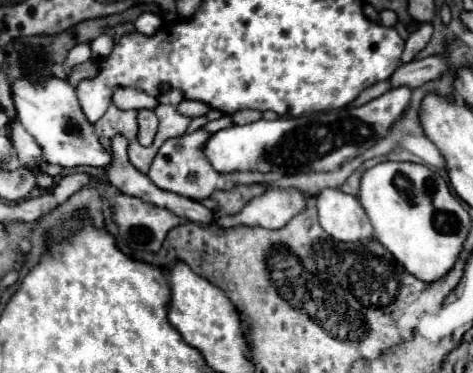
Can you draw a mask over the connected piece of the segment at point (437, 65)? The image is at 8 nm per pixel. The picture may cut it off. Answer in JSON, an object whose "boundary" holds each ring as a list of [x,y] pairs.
{"boundary":[[[433,55],[427,59],[419,59],[419,61],[409,61],[409,63],[401,63],[395,73],[391,75],[391,87],[421,87],[423,83],[441,77],[447,71],[447,61],[443,55]]]}

